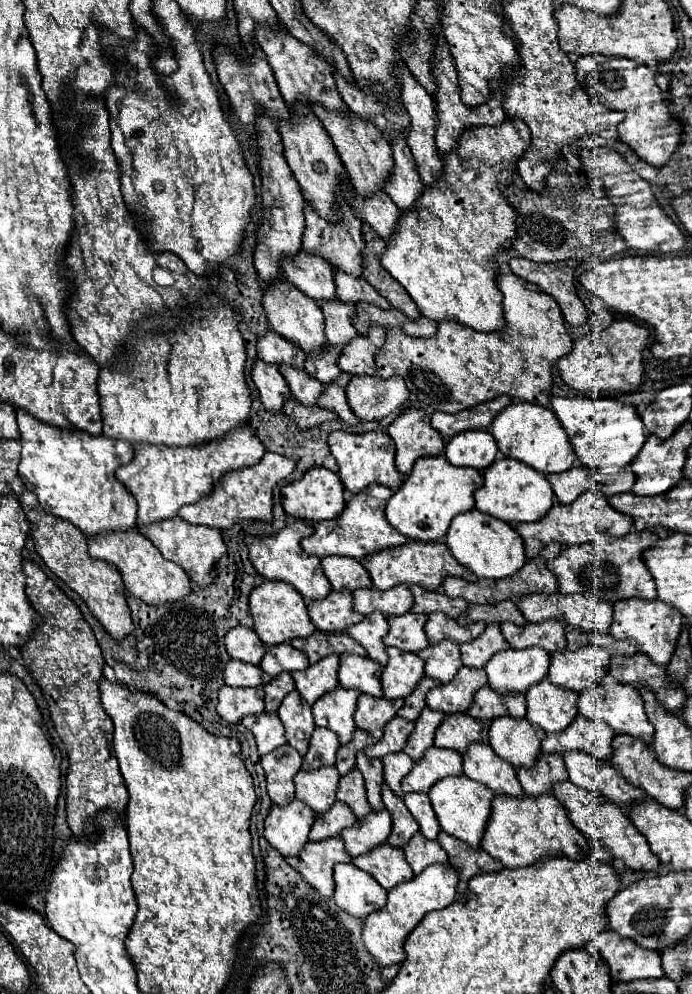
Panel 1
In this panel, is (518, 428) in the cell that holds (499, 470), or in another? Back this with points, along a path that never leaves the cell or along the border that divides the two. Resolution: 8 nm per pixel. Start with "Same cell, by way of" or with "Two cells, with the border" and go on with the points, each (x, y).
Two cells, with the border (500, 455), (518, 459), (519, 462), (526, 463), (527, 466), (533, 467), (547, 476)

